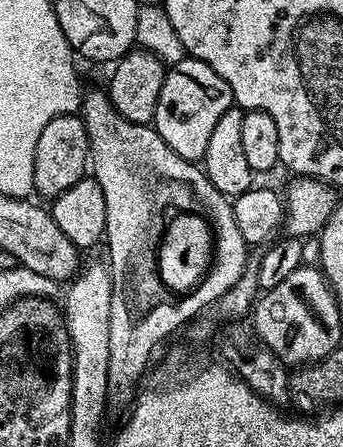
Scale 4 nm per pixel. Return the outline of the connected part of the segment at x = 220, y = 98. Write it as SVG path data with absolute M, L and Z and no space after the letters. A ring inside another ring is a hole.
M187 56L167 69L152 125L164 144L176 152L176 156L184 156L184 160L198 164L205 159L208 140L220 116L224 116L224 112L228 112L234 105L234 97L228 84L224 84L224 79L212 72L208 64Z

